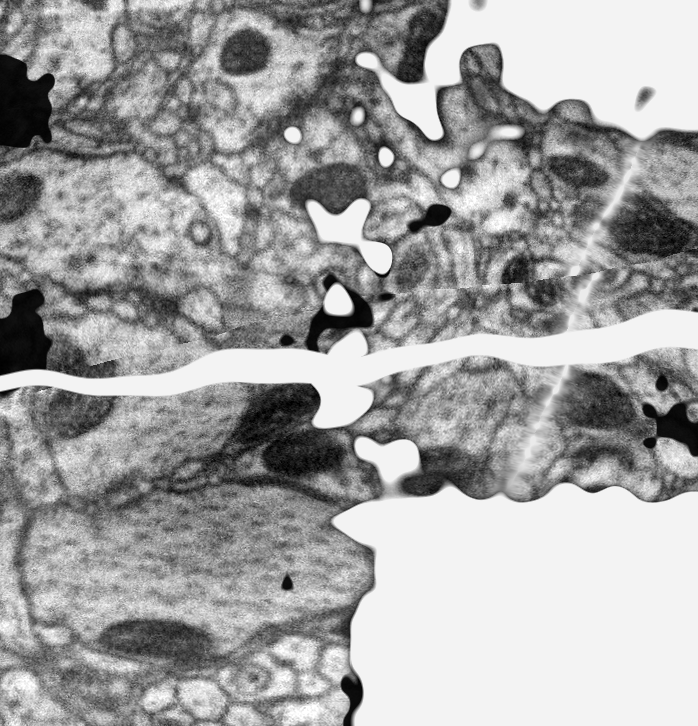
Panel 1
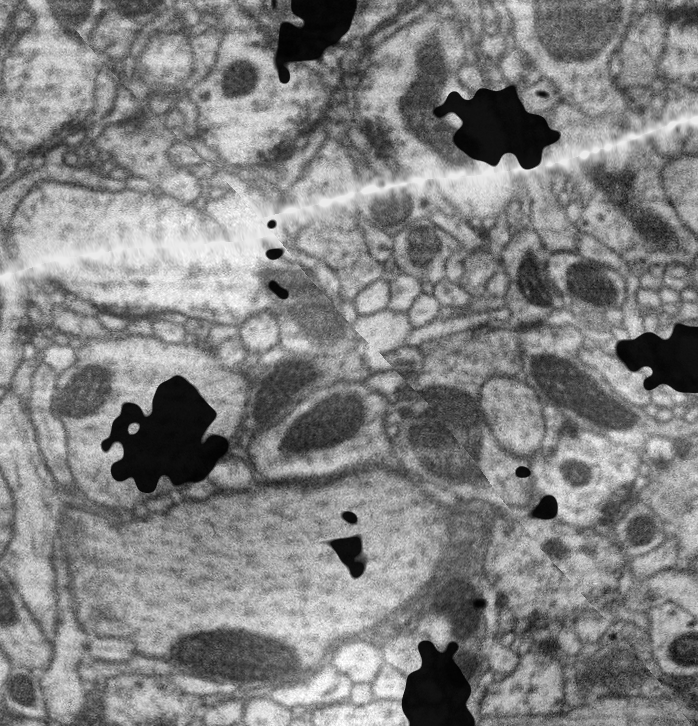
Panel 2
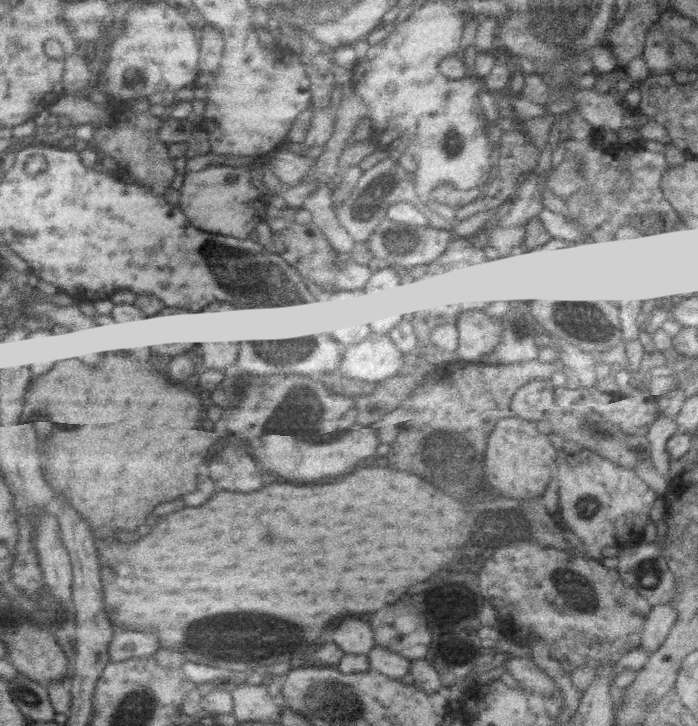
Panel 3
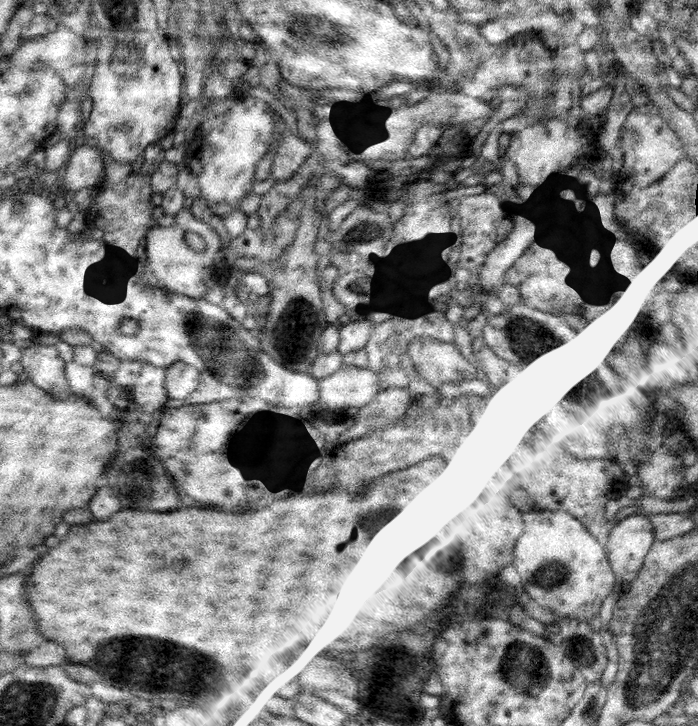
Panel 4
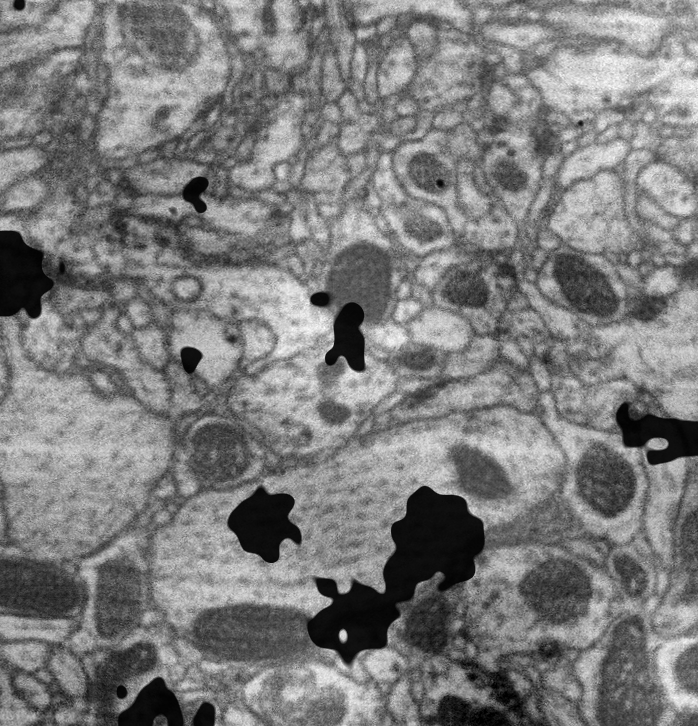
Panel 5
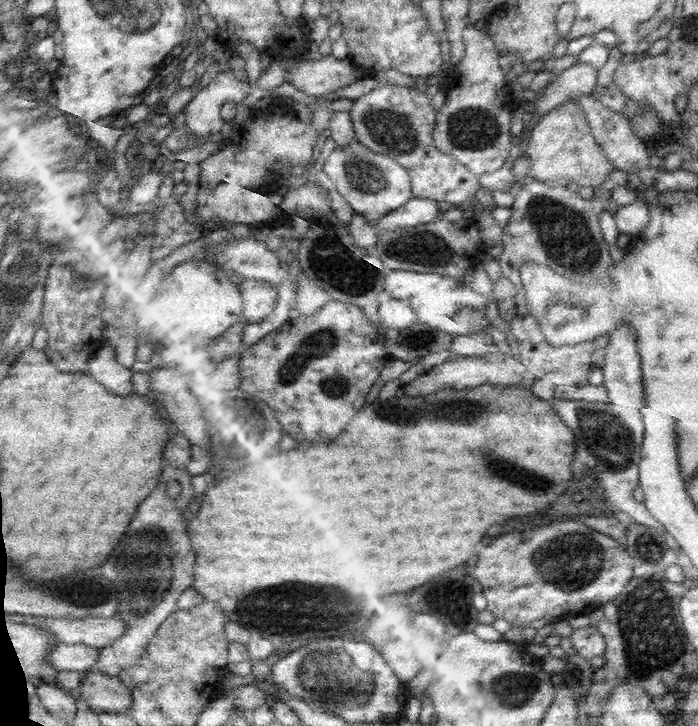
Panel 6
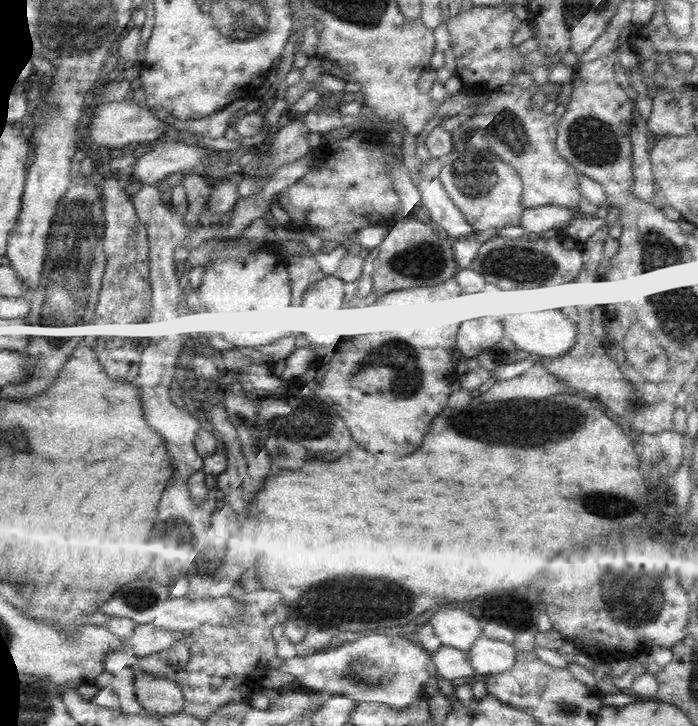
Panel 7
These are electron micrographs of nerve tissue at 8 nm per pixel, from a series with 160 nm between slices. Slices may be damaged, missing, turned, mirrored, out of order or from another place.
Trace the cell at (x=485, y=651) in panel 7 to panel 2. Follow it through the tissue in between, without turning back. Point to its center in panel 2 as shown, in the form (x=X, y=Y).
(x=390, y=684)

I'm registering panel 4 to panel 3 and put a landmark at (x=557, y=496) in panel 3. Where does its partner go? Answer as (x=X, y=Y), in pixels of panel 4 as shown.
(x=513, y=560)

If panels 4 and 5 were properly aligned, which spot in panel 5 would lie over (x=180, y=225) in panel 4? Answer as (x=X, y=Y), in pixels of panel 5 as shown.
(x=234, y=182)

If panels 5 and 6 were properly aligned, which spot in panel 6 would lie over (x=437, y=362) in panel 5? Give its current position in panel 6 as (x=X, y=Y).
(x=425, y=340)

